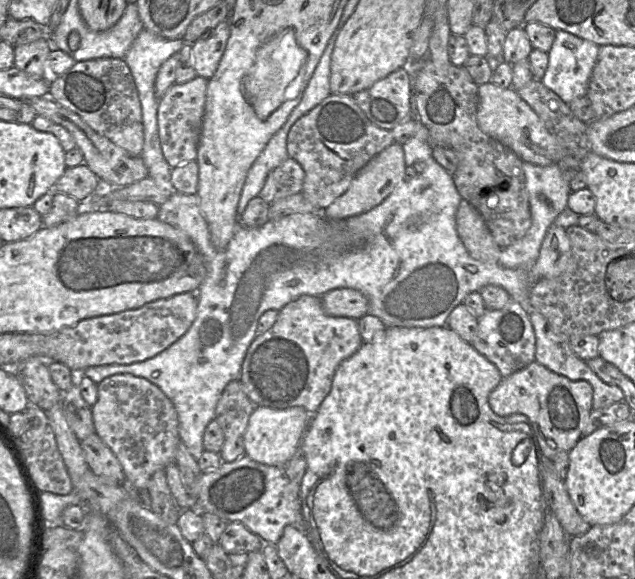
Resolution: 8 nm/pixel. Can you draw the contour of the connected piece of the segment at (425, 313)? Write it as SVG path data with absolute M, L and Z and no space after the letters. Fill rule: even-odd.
M427 159L425 163L426 168L422 173L417 174L409 181L403 181L382 203L367 212L344 220L329 220L322 213L294 213L279 219L268 220L265 224L256 228L249 228L238 222L236 224L235 232L227 247L223 250L216 251L215 256L211 258L210 274L206 281L202 283L197 290L198 302L196 316L189 329L181 338L150 359L128 365L112 364L91 366L82 372L83 375L91 379L94 383L99 384L109 376L116 374L129 374L145 378L158 386L171 400L177 411L179 420L179 435L182 444L197 461L205 450L203 446L203 436L206 426L213 419L215 420L216 406L225 387L231 381L239 379L246 352L252 341L258 335L258 320L267 310L273 309L279 311L286 304L302 295L321 297L324 293L333 289L351 288L361 292L368 299L369 311L367 314L378 317L386 327L431 328L446 326L449 314L456 306L463 303L469 293L475 291L479 292L487 285L496 285L505 289L510 295L511 300L519 303L522 308L530 314L533 311L529 304L531 268L529 270L520 268L505 268L499 263L487 263L474 259L465 248L457 233L456 212L462 197L455 186L452 174L445 170L437 161Z

